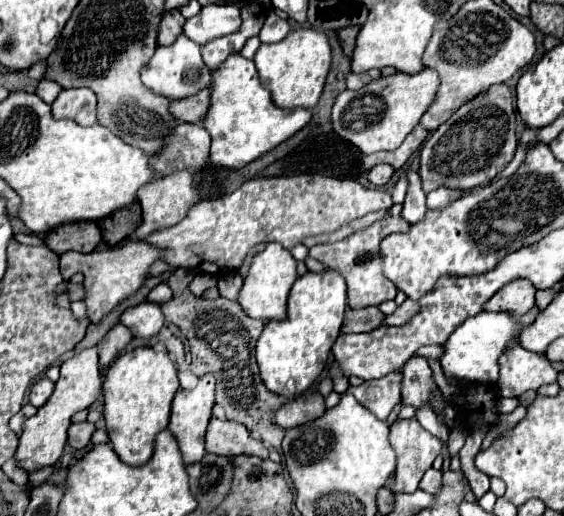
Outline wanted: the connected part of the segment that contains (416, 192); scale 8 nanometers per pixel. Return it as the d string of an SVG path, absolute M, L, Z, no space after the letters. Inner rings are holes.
M411 171L409 173L409 191L407 191L407 197L405 197L405 203L403 203L403 217L415 225L419 221L423 221L425 213L427 213L427 205L425 205L425 191L421 187L421 179L419 179L419 173Z

